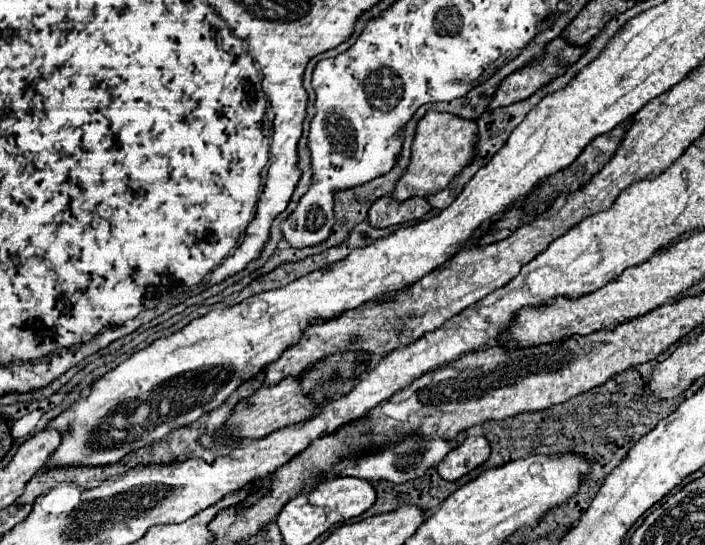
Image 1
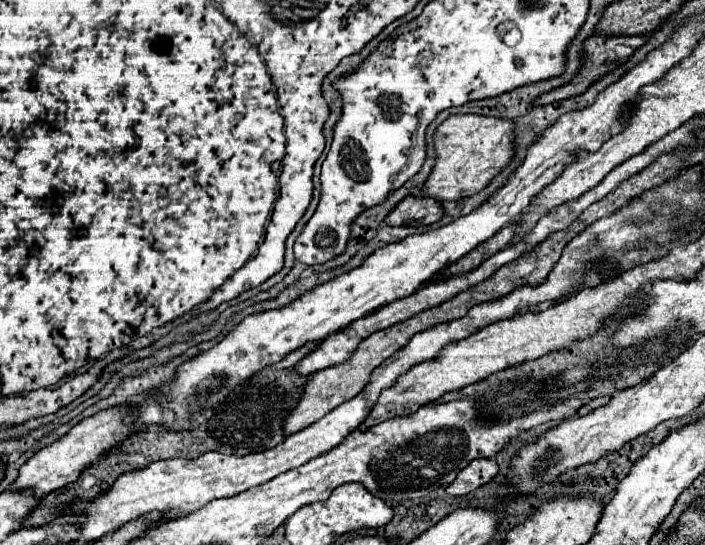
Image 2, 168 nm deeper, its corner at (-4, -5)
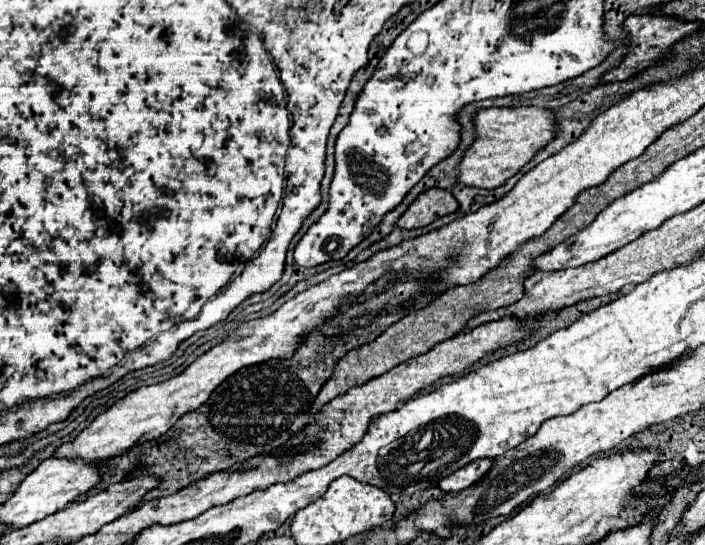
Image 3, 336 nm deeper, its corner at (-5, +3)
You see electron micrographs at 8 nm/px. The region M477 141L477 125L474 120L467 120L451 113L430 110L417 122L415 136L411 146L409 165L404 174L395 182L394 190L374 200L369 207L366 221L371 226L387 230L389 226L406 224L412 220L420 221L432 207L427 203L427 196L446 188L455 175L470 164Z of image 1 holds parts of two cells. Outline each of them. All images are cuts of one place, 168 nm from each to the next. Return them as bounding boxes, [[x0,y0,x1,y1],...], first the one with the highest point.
[[390,110,477,202],[366,195,432,230]]

